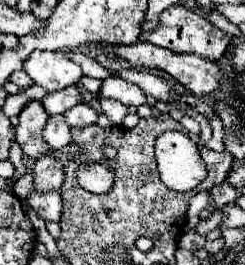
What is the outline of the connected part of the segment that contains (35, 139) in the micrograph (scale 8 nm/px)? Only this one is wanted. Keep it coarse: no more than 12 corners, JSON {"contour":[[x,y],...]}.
{"contour":[[38,100],[18,114],[16,140],[26,158],[40,158],[48,120]]}

